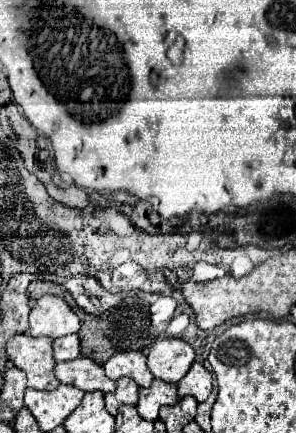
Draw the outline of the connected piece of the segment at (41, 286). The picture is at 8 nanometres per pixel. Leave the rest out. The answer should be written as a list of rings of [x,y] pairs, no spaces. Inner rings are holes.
[[[33,281],[33,283],[29,285],[27,293],[29,293],[31,299],[39,299],[39,297],[43,297],[43,295],[55,295],[55,297],[61,297],[61,299],[65,299],[65,301],[69,303],[71,309],[77,305],[77,303],[73,301],[73,297],[71,297],[61,285],[49,283],[49,281]]]

